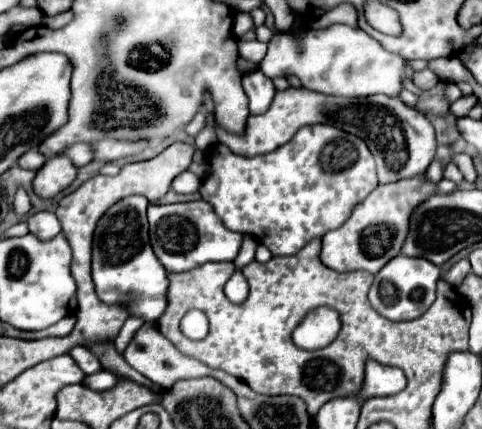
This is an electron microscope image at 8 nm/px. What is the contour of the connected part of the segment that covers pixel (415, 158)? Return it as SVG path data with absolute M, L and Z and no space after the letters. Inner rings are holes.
M286 88L274 94L272 106L260 116L250 116L246 122L244 136L236 138L234 134L216 126L218 140L226 144L232 152L240 156L258 156L276 150L278 146L292 140L298 128L308 124L334 124L344 132L360 136L378 166L378 182L390 184L402 178L414 178L424 174L436 154L436 138L430 120L416 108L406 106L400 98L374 94L366 98L346 98L346 96L328 96L312 92L308 88Z

